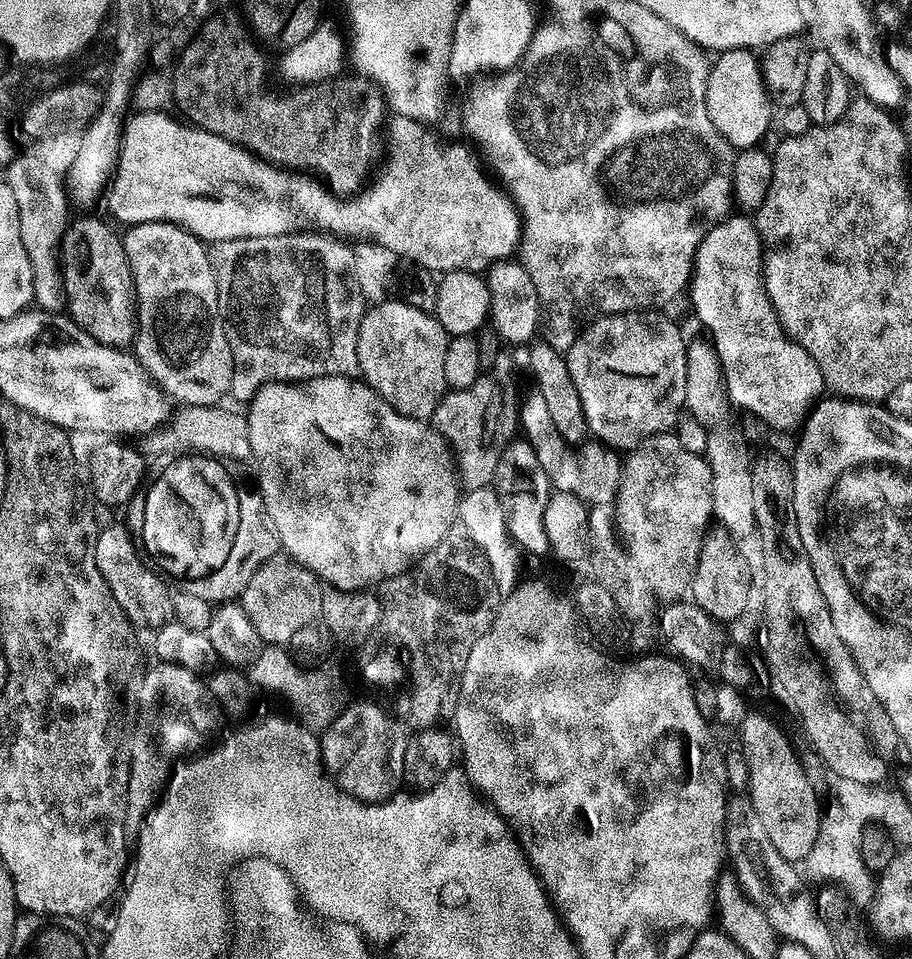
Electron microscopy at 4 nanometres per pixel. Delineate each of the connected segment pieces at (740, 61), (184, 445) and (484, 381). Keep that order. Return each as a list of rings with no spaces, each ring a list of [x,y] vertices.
[[[746,48],[730,49],[719,53],[715,59],[711,61],[706,82],[706,110],[710,122],[714,122],[718,134],[722,134],[733,149],[755,148],[767,134],[768,123],[774,120],[774,108],[768,99],[768,91],[764,89],[757,53]]]
[[[185,404],[177,407],[177,412],[171,416],[167,422],[161,423],[151,431],[145,431],[138,447],[145,457],[164,456],[160,458],[168,458],[173,454],[187,454],[190,452],[198,452],[206,456],[214,456],[225,462],[233,462],[232,460],[252,460],[252,451],[250,450],[250,438],[248,437],[248,417],[230,409],[224,408],[220,404],[207,404],[206,406],[194,406],[193,404]]]
[[[482,374],[470,387],[447,391],[435,408],[430,421],[431,427],[444,440],[448,441],[454,455],[459,483],[465,491],[489,487],[494,482],[492,480],[496,472],[499,473],[500,470],[502,454],[498,448],[492,448],[492,442],[490,442],[490,434],[492,434],[492,428],[494,428],[494,422],[496,422],[496,414],[498,414],[498,390],[496,390],[496,387],[499,384],[500,382],[497,377]]]

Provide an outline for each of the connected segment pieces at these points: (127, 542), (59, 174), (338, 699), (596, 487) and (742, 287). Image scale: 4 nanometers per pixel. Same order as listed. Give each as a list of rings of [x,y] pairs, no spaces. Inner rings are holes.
[[[115,522],[109,528],[101,528],[96,543],[96,561],[98,570],[102,570],[102,578],[106,578],[106,586],[110,586],[110,594],[118,598],[118,606],[122,606],[133,625],[155,630],[173,623],[174,609],[169,585],[164,577],[145,564],[131,531],[123,523]]]
[[[84,121],[84,126],[79,125],[76,129],[72,127],[56,129],[55,132],[45,132],[43,137],[35,139],[29,152],[13,155],[12,161],[7,168],[3,169],[2,179],[8,184],[16,203],[16,229],[20,232],[20,243],[30,262],[30,274],[33,275],[33,296],[35,307],[37,309],[63,313],[66,308],[64,298],[64,273],[60,267],[60,240],[64,236],[64,229],[70,223],[68,208],[70,204],[66,193],[66,173],[70,162],[74,162],[76,148],[83,145],[83,135],[89,122]]]
[[[265,645],[259,658],[249,667],[248,677],[261,691],[264,689],[282,698],[296,714],[295,719],[312,732],[325,731],[343,711],[347,701],[344,674],[338,663],[328,658],[314,667],[303,666],[281,645]]]
[[[535,390],[523,393],[519,401],[519,431],[523,439],[534,450],[534,458],[538,458],[538,466],[546,474],[549,485],[555,491],[574,494],[582,503],[595,506],[595,504],[615,505],[616,491],[620,489],[620,469],[622,460],[607,444],[599,442],[581,443],[579,446],[567,444],[558,434],[554,422],[542,394]]]
[[[732,214],[714,225],[706,234],[706,238],[702,238],[702,242],[698,246],[694,257],[694,267],[692,270],[692,278],[690,281],[690,293],[692,292],[692,308],[696,311],[696,316],[702,323],[708,327],[707,335],[714,341],[714,347],[720,366],[724,371],[724,381],[726,382],[726,390],[728,396],[732,399],[733,405],[737,409],[743,410],[745,413],[762,418],[762,422],[768,424],[769,429],[776,430],[781,428],[782,431],[788,432],[791,428],[796,428],[800,423],[809,419],[810,413],[813,411],[814,405],[825,395],[824,379],[818,370],[818,366],[814,362],[814,358],[810,358],[810,354],[806,354],[804,350],[789,339],[788,335],[782,330],[782,326],[778,322],[776,312],[772,308],[771,302],[768,301],[768,296],[765,295],[762,285],[762,249],[760,246],[760,236],[756,232],[756,225],[747,215]]]

